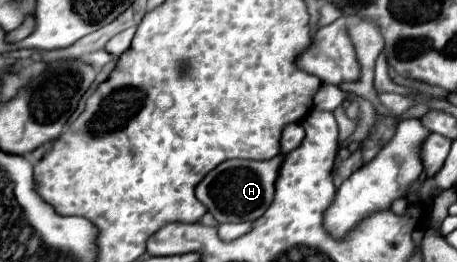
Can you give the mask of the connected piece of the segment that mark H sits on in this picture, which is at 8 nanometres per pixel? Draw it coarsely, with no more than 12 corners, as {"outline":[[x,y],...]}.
{"outline":[[284,155],[230,159],[196,187],[218,225],[256,221]]}

